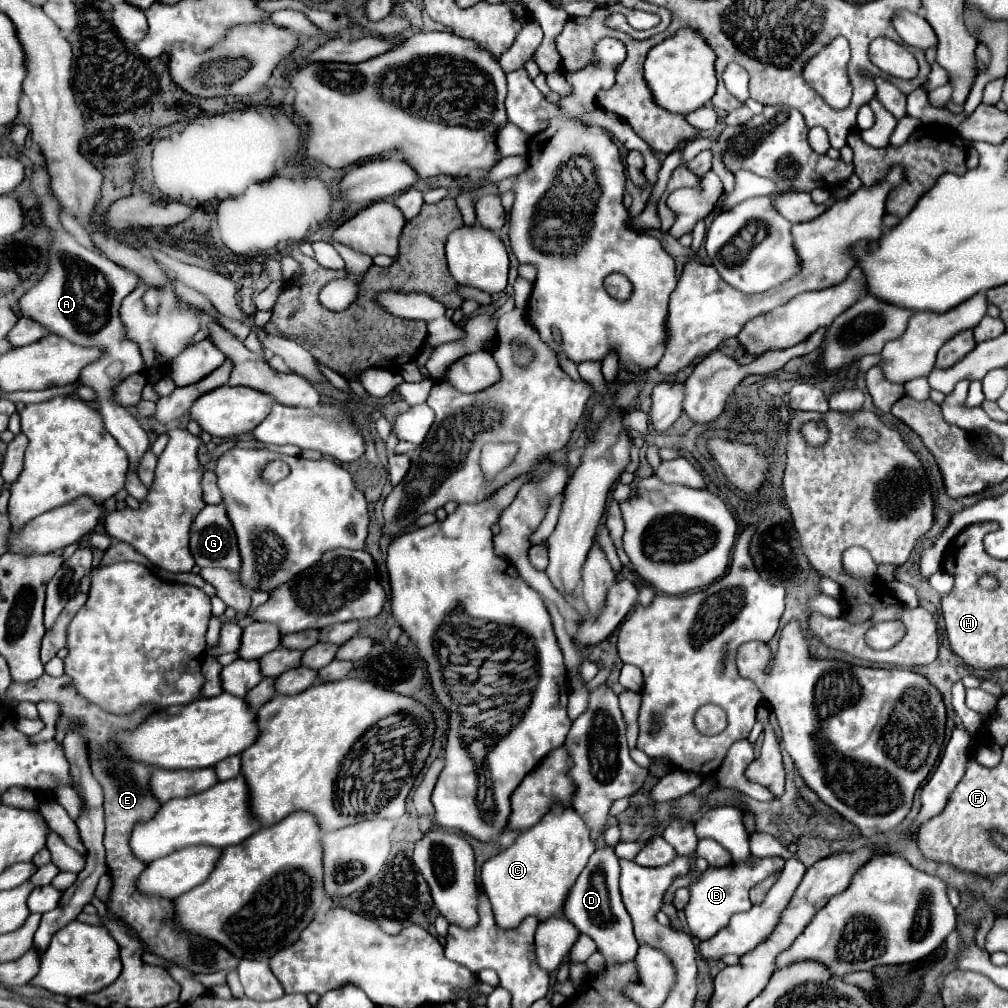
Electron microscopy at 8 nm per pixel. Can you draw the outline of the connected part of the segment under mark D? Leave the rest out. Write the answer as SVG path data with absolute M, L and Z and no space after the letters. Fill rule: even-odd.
M614 846L596 848L596 852L590 856L586 868L582 870L578 880L570 888L564 908L562 908L562 916L568 922L572 922L578 928L578 932L588 934L596 942L600 954L607 960L606 965L628 962L628 960L634 959L638 952L638 942L632 932L632 920L624 908L618 880L620 880L620 866L618 866L618 858L614 854Z

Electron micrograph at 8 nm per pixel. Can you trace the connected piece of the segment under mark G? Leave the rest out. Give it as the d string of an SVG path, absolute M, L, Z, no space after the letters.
M224 502L206 506L194 520L192 532L190 532L190 550L200 568L214 566L214 568L228 568L228 570L240 570L240 550L238 550L238 540L234 526L226 514Z

